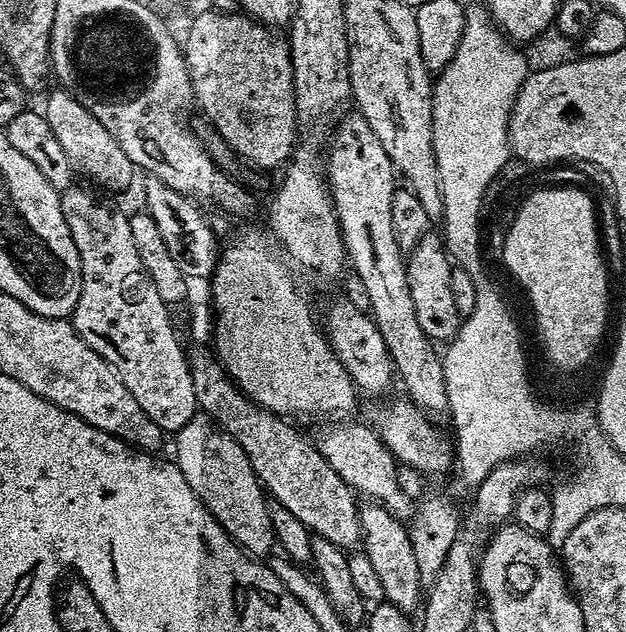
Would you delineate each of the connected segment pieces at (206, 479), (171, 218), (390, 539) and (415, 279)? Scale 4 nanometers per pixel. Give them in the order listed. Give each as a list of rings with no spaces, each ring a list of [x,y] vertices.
[[[203,414],[190,418],[190,422],[175,433],[174,440],[174,463],[182,470],[186,482],[190,482],[190,490],[198,494],[212,517],[224,527],[226,534],[230,534],[235,544],[253,557],[267,557],[274,548],[269,501],[254,466],[250,466],[250,458],[246,458],[246,450],[242,450],[234,437],[216,421]]]
[[[145,175],[144,179],[144,204],[149,216],[154,218],[158,225],[158,231],[170,249],[170,255],[174,257],[174,263],[182,274],[193,281],[211,277],[216,271],[218,259],[218,244],[216,248],[216,236],[208,225],[208,220],[196,209],[197,201],[189,196],[183,196],[178,190],[171,189],[158,177]]]
[[[368,502],[365,505],[360,508],[362,550],[370,558],[374,571],[378,573],[378,578],[382,581],[384,600],[398,606],[398,610],[409,614],[415,613],[415,608],[417,607],[417,611],[421,607],[422,593],[426,586],[422,582],[422,574],[418,574],[414,546],[408,537],[409,525],[375,502]]]
[[[429,230],[418,242],[418,246],[407,253],[406,278],[410,286],[410,298],[414,298],[414,315],[418,318],[418,326],[433,342],[451,342],[456,338],[462,317],[458,314],[458,306],[454,306],[454,290],[450,290],[450,282],[454,271],[454,261],[448,255],[445,243],[435,231]]]

